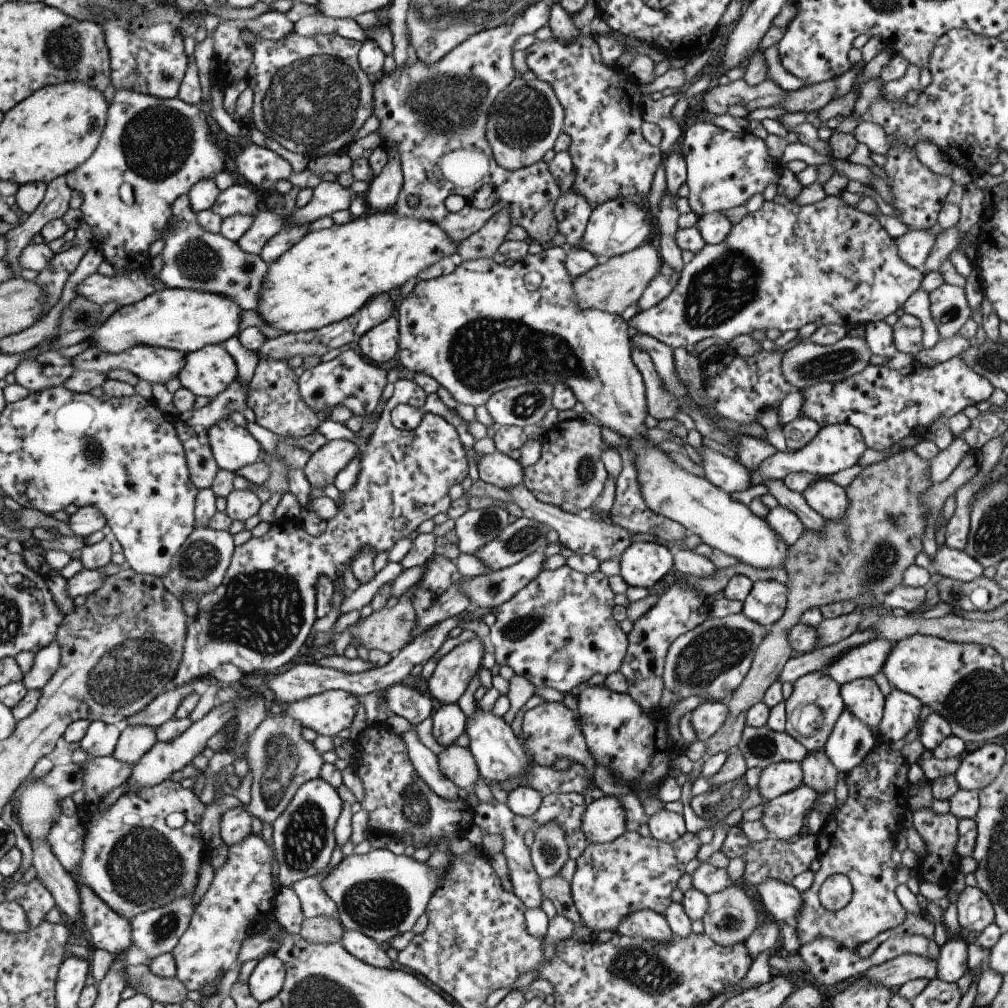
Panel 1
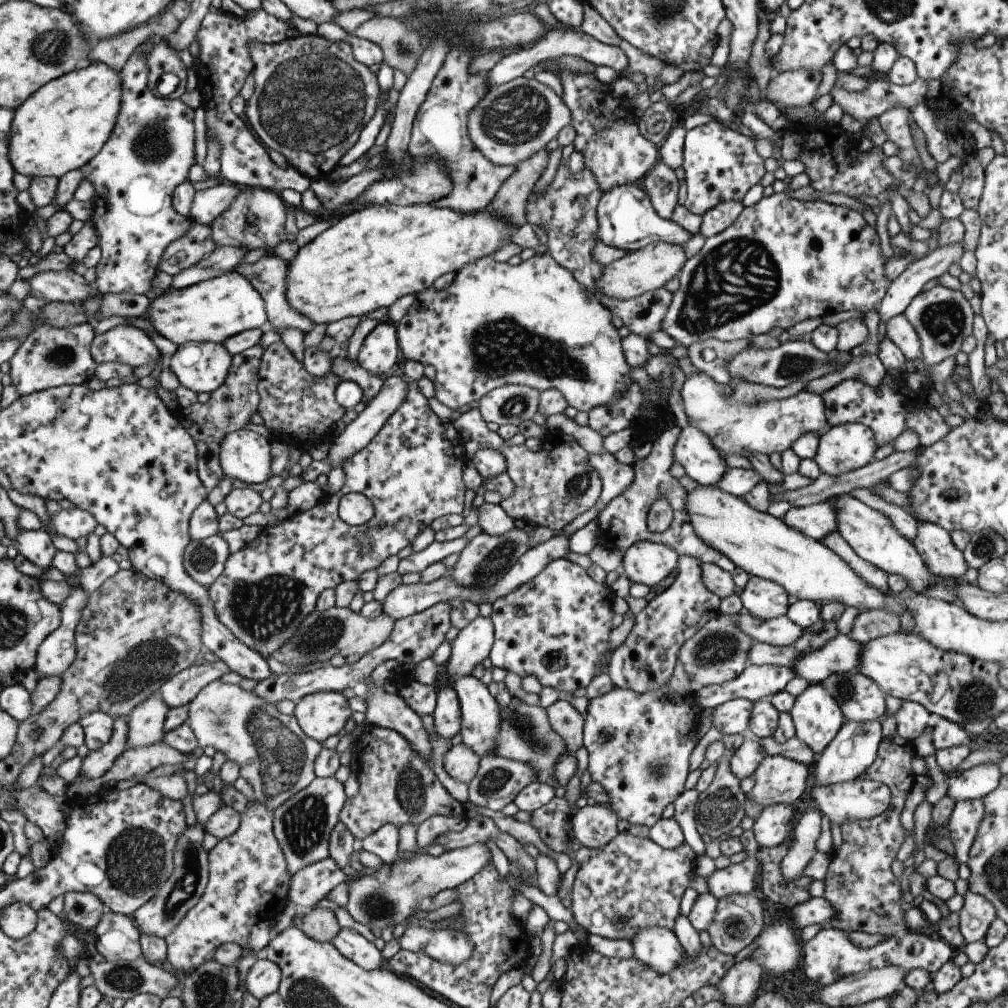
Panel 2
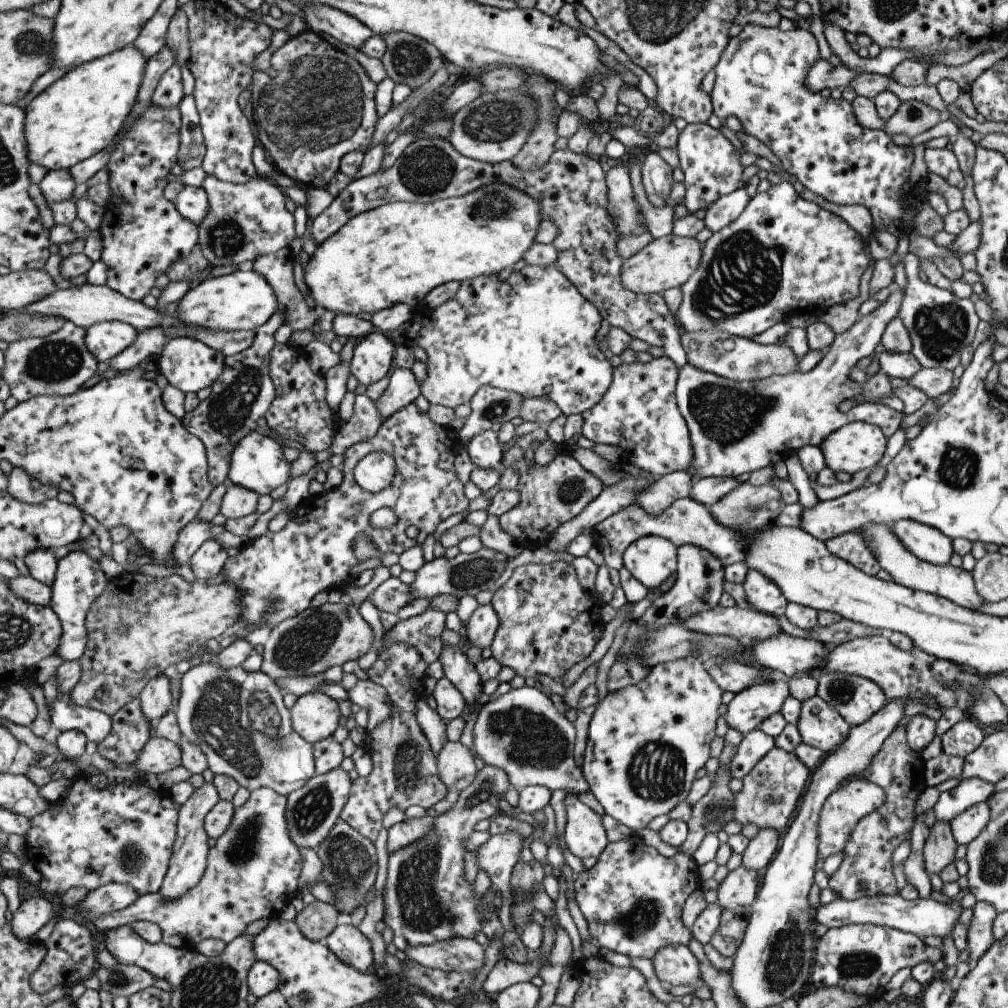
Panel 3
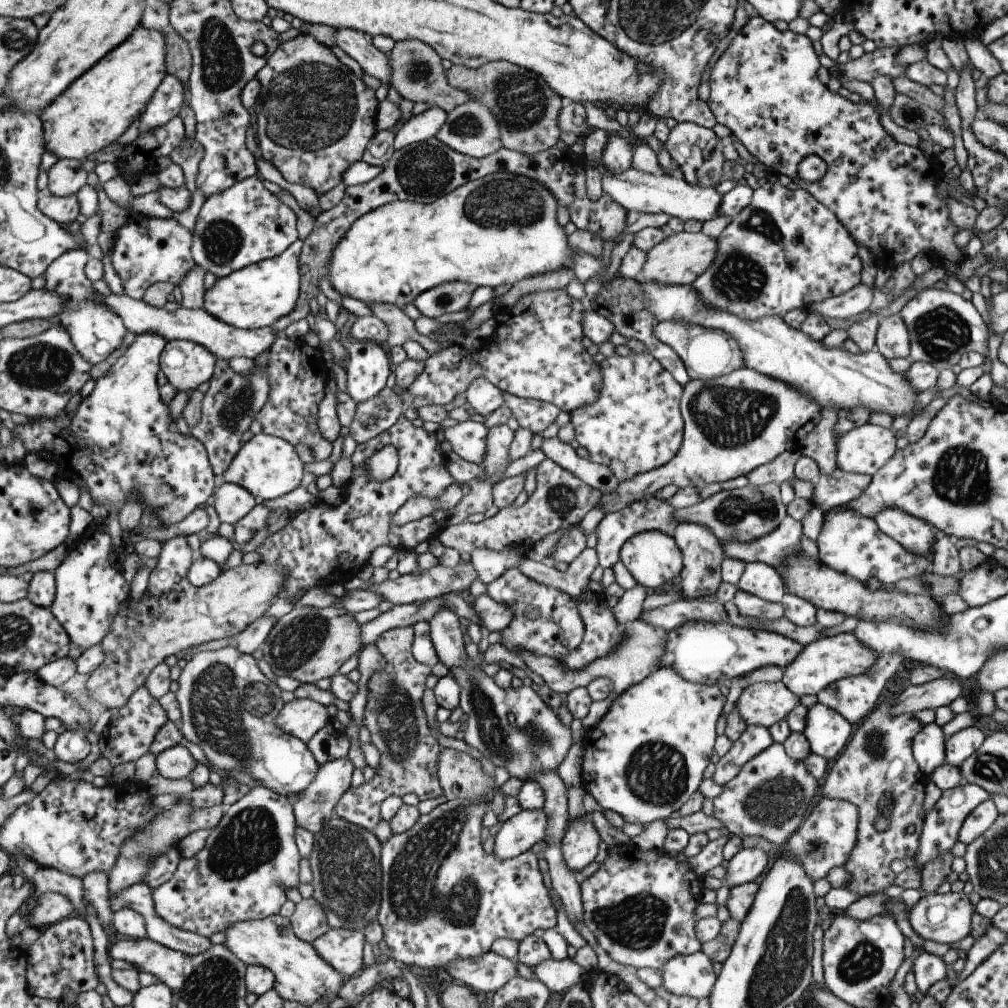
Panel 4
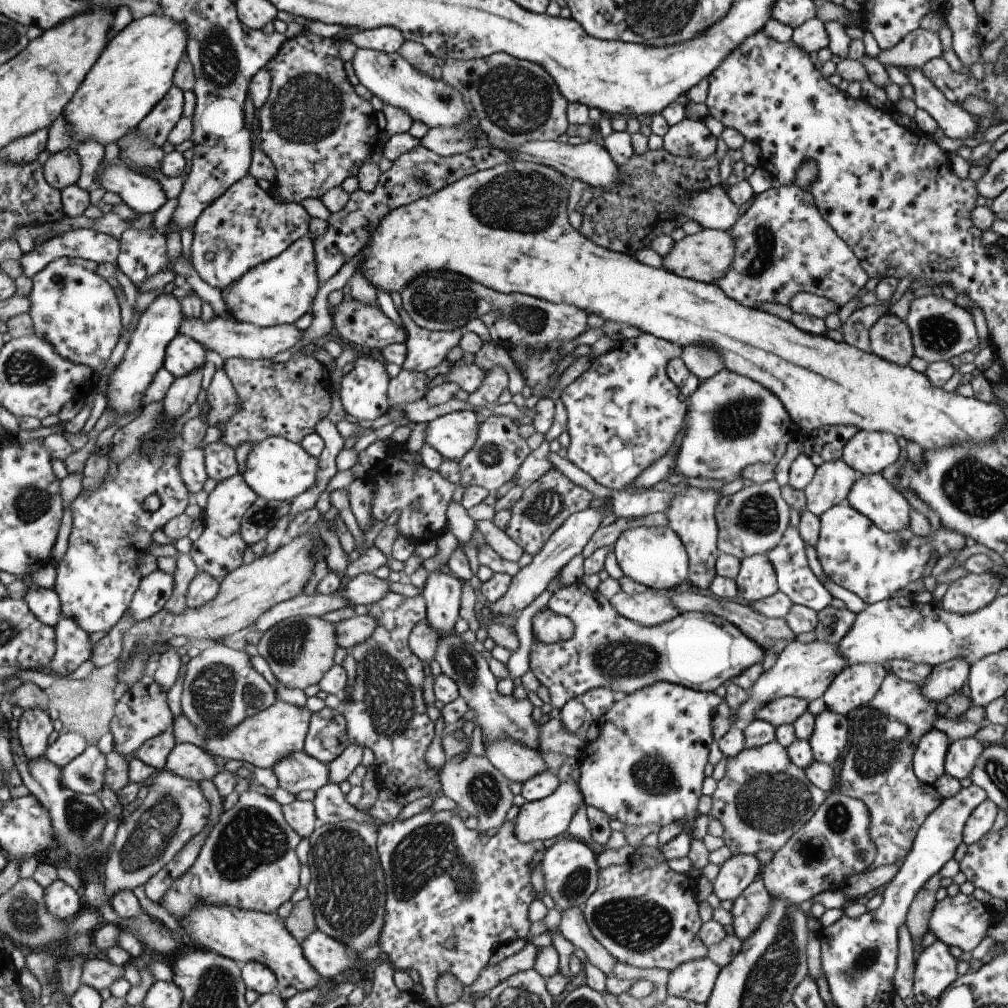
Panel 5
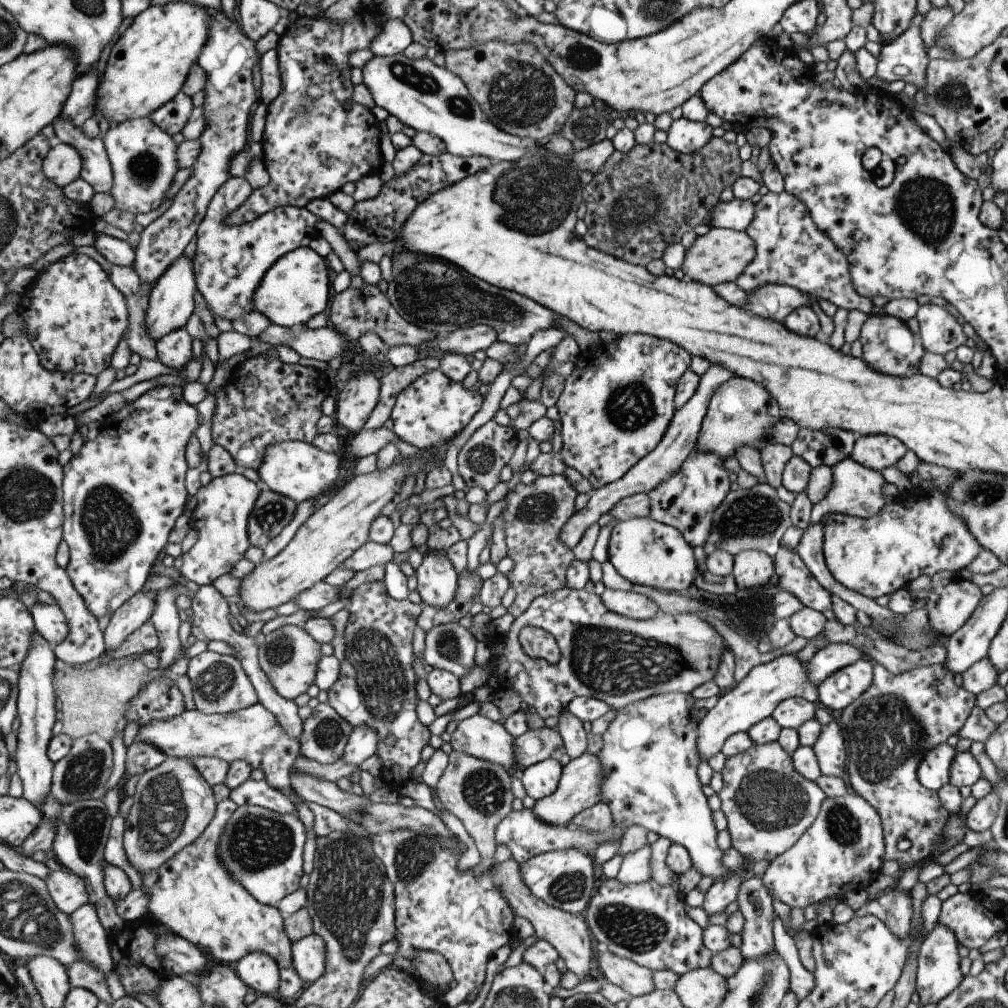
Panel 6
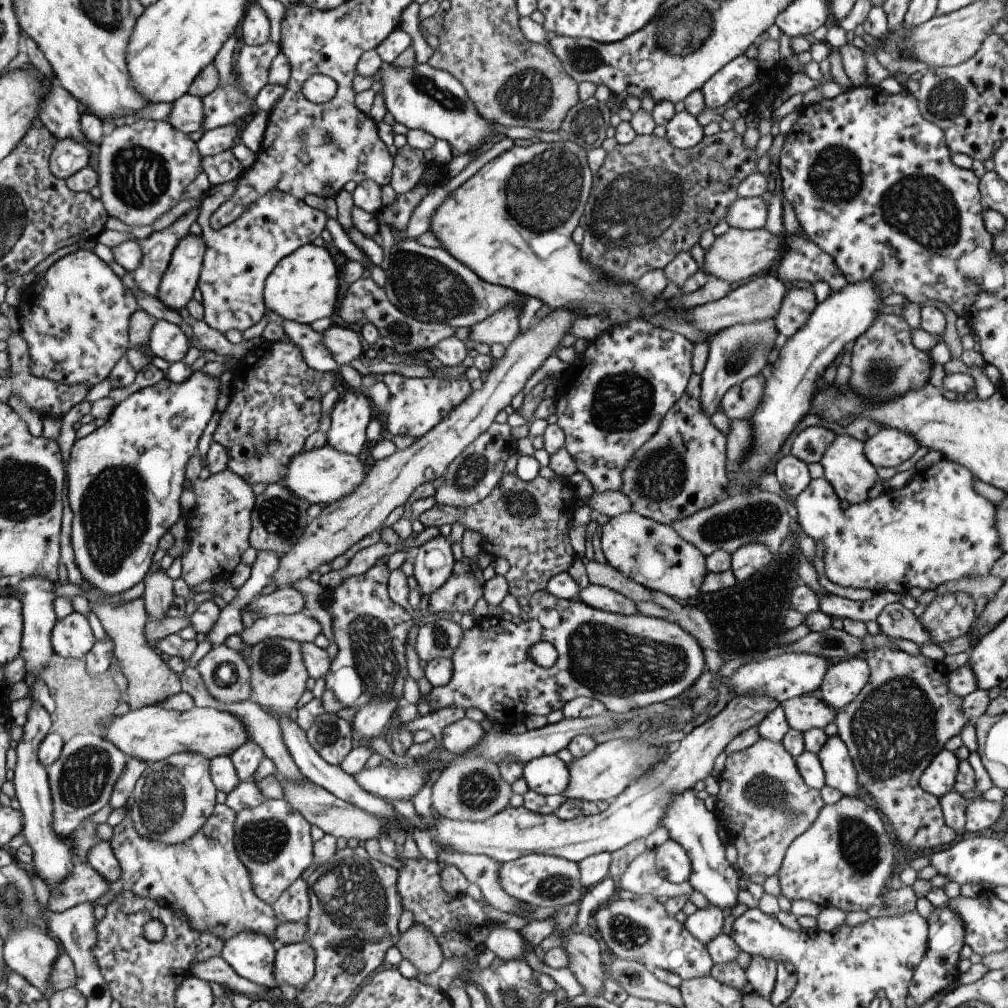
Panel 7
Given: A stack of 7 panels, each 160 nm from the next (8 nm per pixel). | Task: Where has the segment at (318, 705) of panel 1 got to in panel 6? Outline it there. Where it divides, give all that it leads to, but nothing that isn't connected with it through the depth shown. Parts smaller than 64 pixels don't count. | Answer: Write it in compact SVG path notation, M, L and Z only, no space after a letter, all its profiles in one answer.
M259 703L246 709L229 714L211 713L204 715L197 709L183 711L179 716L160 721L153 721L144 727L139 727L135 739L152 744L166 756L177 758L217 757L227 764L232 761L245 761L251 768L257 768L264 774L264 780L289 797L295 803L298 818L303 823L307 838L313 836L313 813L303 803L293 796L289 786L288 773L292 762L299 754L299 743L295 737L290 737L277 722L276 716Z

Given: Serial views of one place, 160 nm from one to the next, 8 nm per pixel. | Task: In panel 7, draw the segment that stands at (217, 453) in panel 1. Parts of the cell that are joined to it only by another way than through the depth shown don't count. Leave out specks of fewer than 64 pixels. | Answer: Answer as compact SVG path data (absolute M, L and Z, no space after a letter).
M325 444L313 450L301 450L293 455L285 465L282 479L277 483L288 488L295 496L306 500L310 505L325 506L353 492L363 477L363 466L356 455L336 451L332 446Z

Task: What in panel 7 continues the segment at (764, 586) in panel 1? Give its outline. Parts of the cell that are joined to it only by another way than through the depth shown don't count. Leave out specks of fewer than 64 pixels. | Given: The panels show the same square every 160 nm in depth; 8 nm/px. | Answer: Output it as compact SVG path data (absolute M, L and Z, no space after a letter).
M749 543L740 546L730 554L729 569L737 582L744 581L754 572L763 569L771 559L772 554L765 545Z

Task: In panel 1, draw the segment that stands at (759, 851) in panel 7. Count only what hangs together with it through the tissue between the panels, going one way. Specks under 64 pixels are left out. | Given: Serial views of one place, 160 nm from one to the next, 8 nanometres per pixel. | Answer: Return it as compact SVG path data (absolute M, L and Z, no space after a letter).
M782 761L769 764L761 770L757 791L763 801L795 790L802 785L802 766L794 761Z

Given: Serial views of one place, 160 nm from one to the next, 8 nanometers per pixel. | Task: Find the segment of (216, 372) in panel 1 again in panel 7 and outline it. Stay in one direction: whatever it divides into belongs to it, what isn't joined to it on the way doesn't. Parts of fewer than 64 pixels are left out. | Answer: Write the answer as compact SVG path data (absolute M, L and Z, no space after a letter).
M159 319L150 329L148 345L153 357L157 356L169 364L183 361L190 342L175 323Z

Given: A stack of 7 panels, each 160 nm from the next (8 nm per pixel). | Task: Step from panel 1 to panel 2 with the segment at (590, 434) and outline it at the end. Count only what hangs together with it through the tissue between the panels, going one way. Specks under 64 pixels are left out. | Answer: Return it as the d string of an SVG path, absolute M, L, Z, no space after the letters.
M471 408L461 416L454 416L451 424L459 432L469 432L469 441L464 443L464 454L468 461L479 449L497 449L506 462L506 473L514 482L510 497L499 501L500 507L511 518L527 518L533 525L547 526L560 531L577 515L589 510L599 498L602 482L597 471L588 463L588 454L573 439L562 431L547 430L537 452L528 450L525 445L508 446L496 432L489 431L480 417L478 408Z

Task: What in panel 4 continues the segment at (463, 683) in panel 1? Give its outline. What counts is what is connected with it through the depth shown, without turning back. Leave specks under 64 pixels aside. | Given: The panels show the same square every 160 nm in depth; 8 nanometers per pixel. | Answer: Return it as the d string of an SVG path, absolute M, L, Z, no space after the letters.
M486 594L474 598L473 610L477 615L478 624L487 632L503 631L505 624L512 619L509 608L491 600Z

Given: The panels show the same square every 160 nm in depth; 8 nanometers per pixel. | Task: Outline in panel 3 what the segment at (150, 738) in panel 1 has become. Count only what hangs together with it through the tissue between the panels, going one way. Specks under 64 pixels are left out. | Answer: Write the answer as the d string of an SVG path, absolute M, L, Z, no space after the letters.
M161 674L161 676L149 680L138 696L143 718L153 729L156 720L171 708L171 695L169 694L167 678Z

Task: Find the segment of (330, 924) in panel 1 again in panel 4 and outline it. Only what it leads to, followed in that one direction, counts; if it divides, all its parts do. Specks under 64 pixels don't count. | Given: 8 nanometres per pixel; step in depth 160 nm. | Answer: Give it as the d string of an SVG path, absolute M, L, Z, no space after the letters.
M313 897L294 904L294 911L288 919L295 936L306 943L313 942L329 929L325 913Z

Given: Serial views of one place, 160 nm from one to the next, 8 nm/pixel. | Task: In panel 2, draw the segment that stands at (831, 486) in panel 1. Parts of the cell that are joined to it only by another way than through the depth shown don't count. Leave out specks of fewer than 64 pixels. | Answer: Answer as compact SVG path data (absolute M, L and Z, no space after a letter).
M843 493L828 500L832 502L836 518L836 531L848 542L853 552L865 561L865 566L873 565L883 569L885 574L898 574L907 581L911 590L921 591L932 585L935 576L931 575L922 563L914 546L901 536L891 524L887 516L883 516L871 507L867 507L850 493Z

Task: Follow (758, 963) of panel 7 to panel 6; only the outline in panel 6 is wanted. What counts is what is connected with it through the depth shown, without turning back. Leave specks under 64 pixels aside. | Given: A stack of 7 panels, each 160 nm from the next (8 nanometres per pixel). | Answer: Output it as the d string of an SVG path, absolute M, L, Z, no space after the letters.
M757 877L742 880L737 896L738 911L742 914L743 924L740 932L741 944L740 951L744 959L758 959L767 954L767 951L773 949L772 939L772 920L774 917L774 908L772 898L765 890L761 879Z

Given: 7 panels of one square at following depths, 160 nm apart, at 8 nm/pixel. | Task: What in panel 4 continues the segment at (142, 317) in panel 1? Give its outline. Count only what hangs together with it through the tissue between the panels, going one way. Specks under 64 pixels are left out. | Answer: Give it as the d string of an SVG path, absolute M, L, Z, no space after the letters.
M297 238L276 257L250 264L215 279L214 284L204 290L201 310L238 329L270 327L277 317L285 316L297 300L301 247L302 240Z

